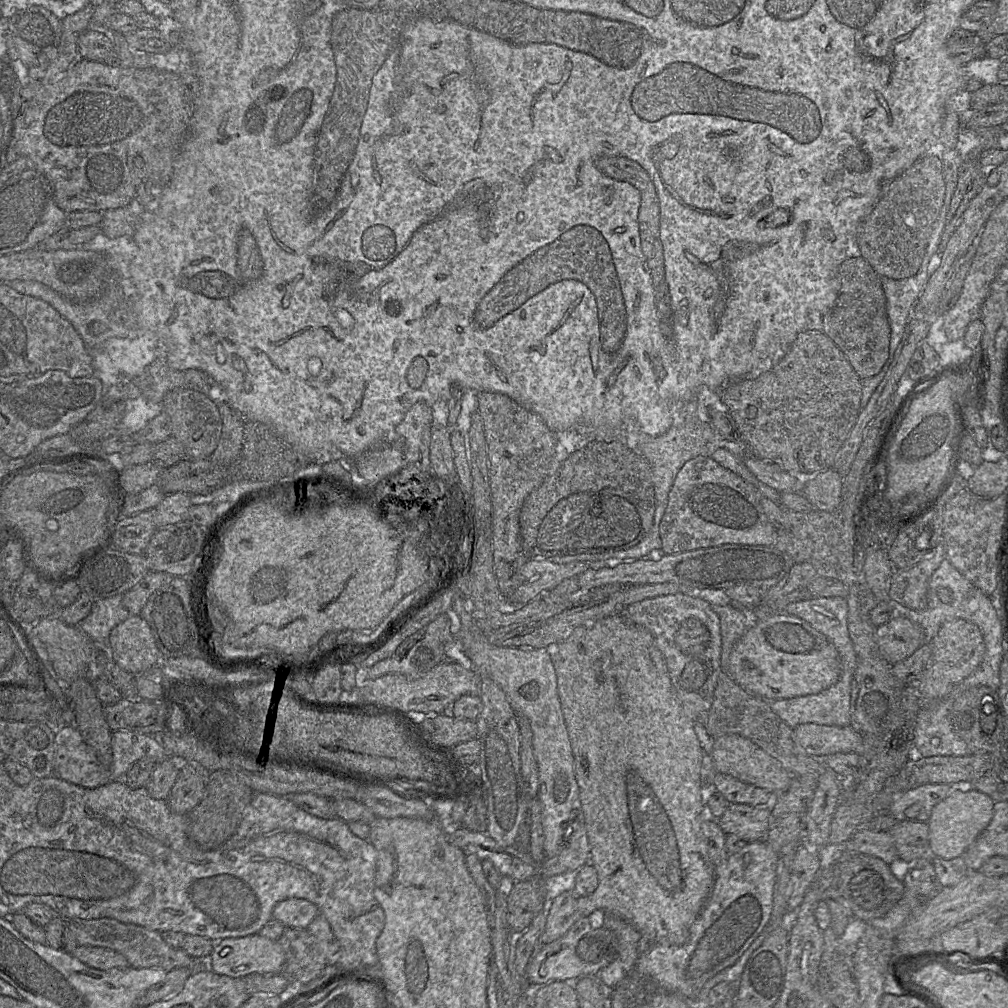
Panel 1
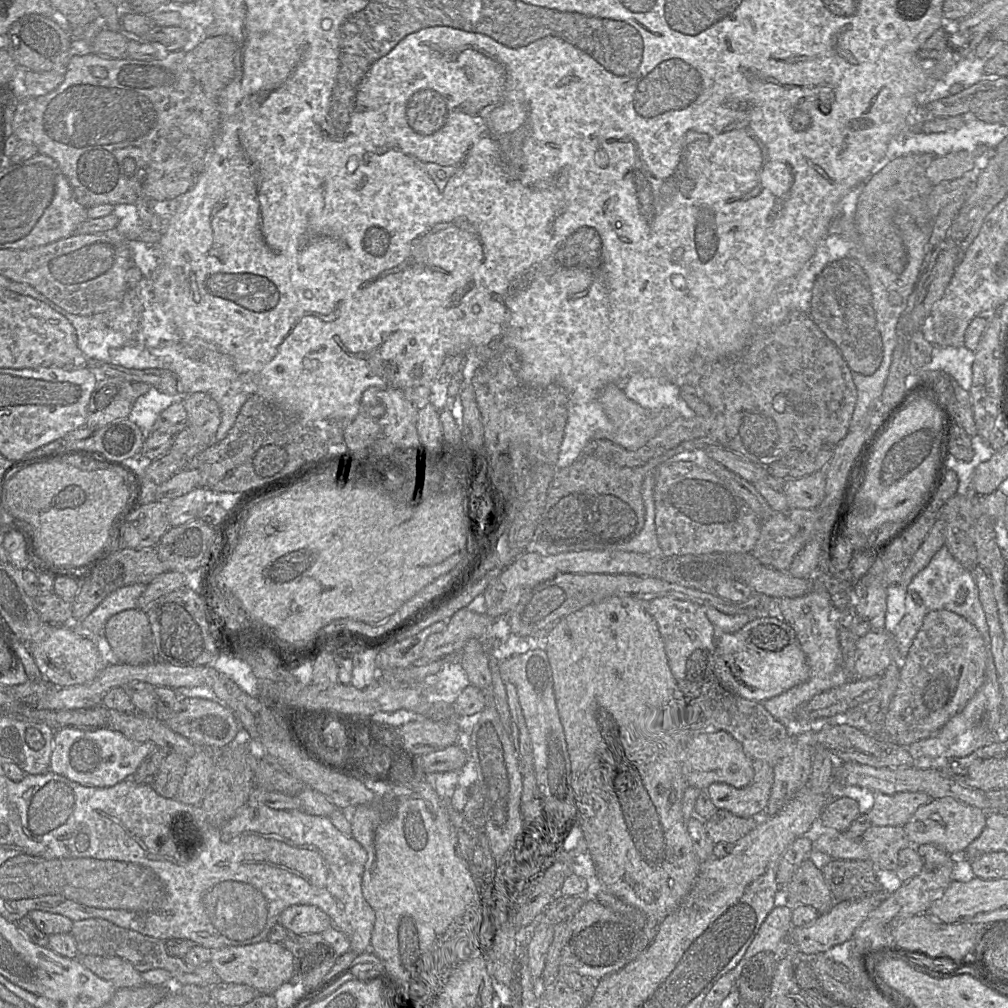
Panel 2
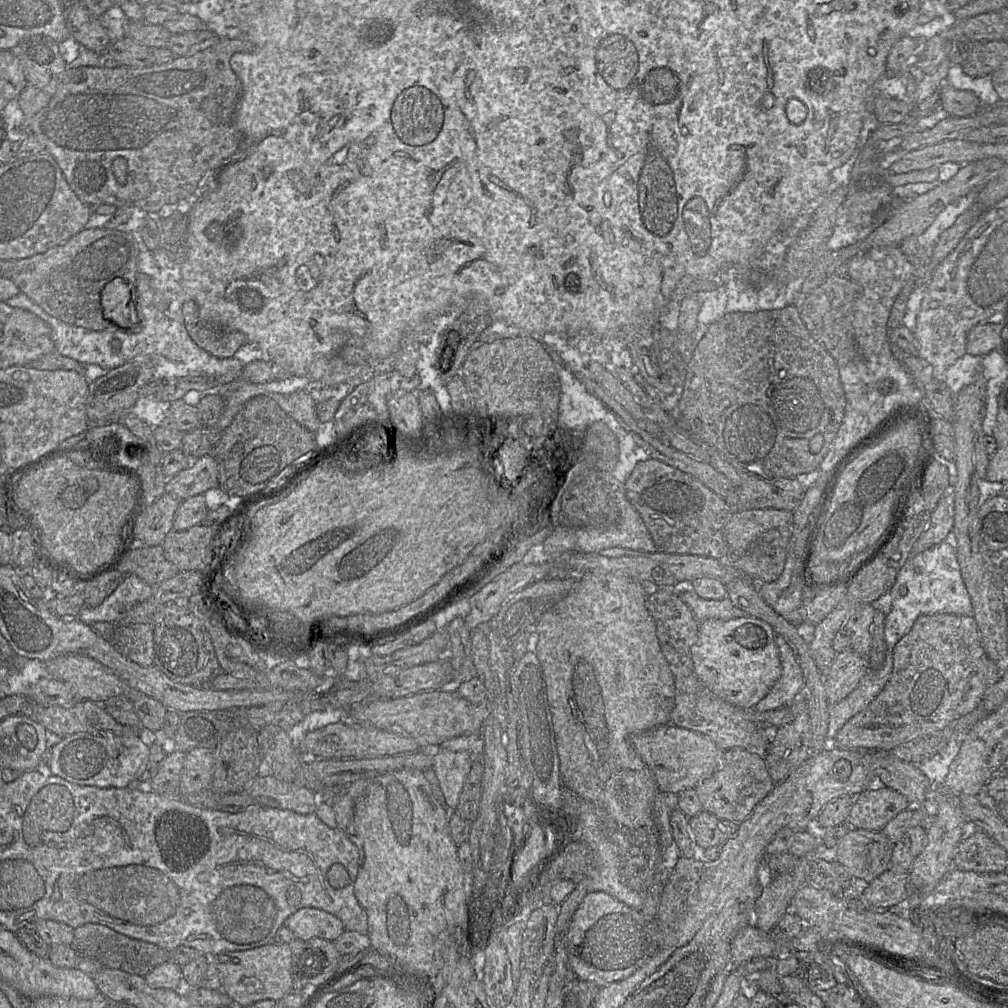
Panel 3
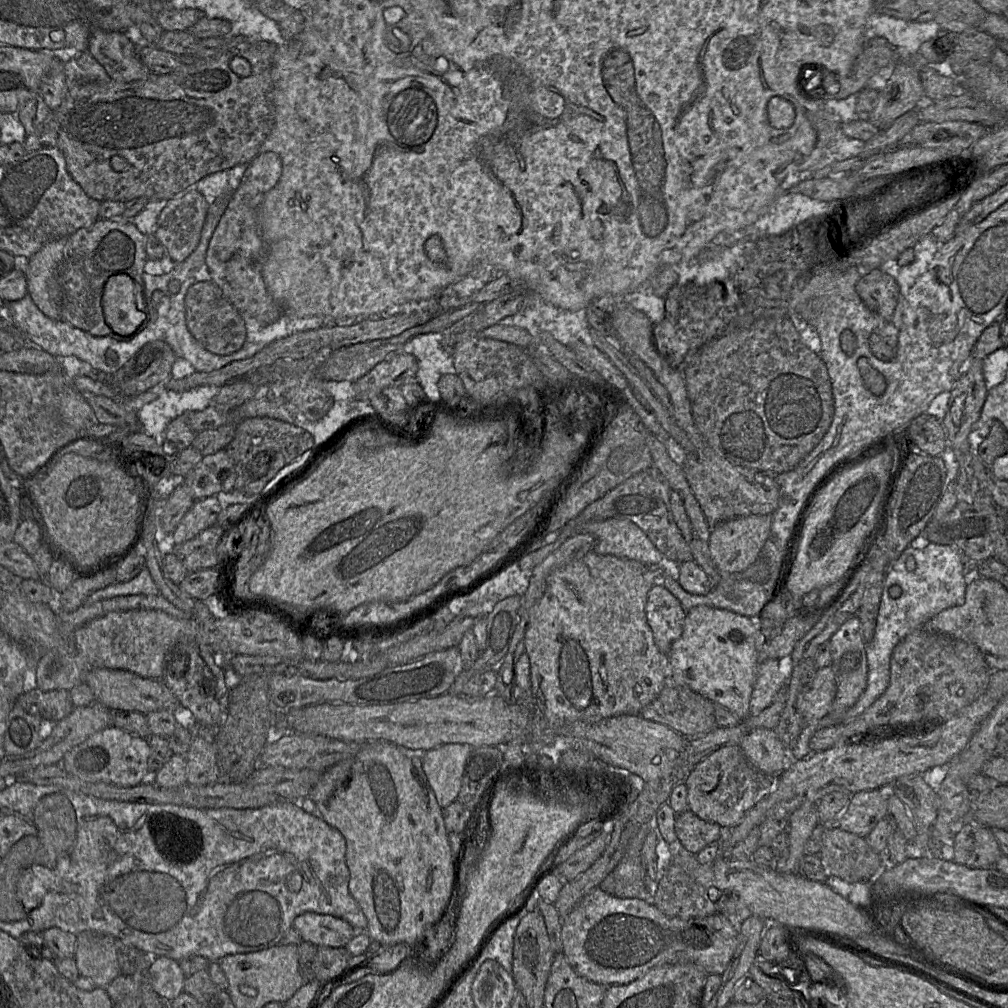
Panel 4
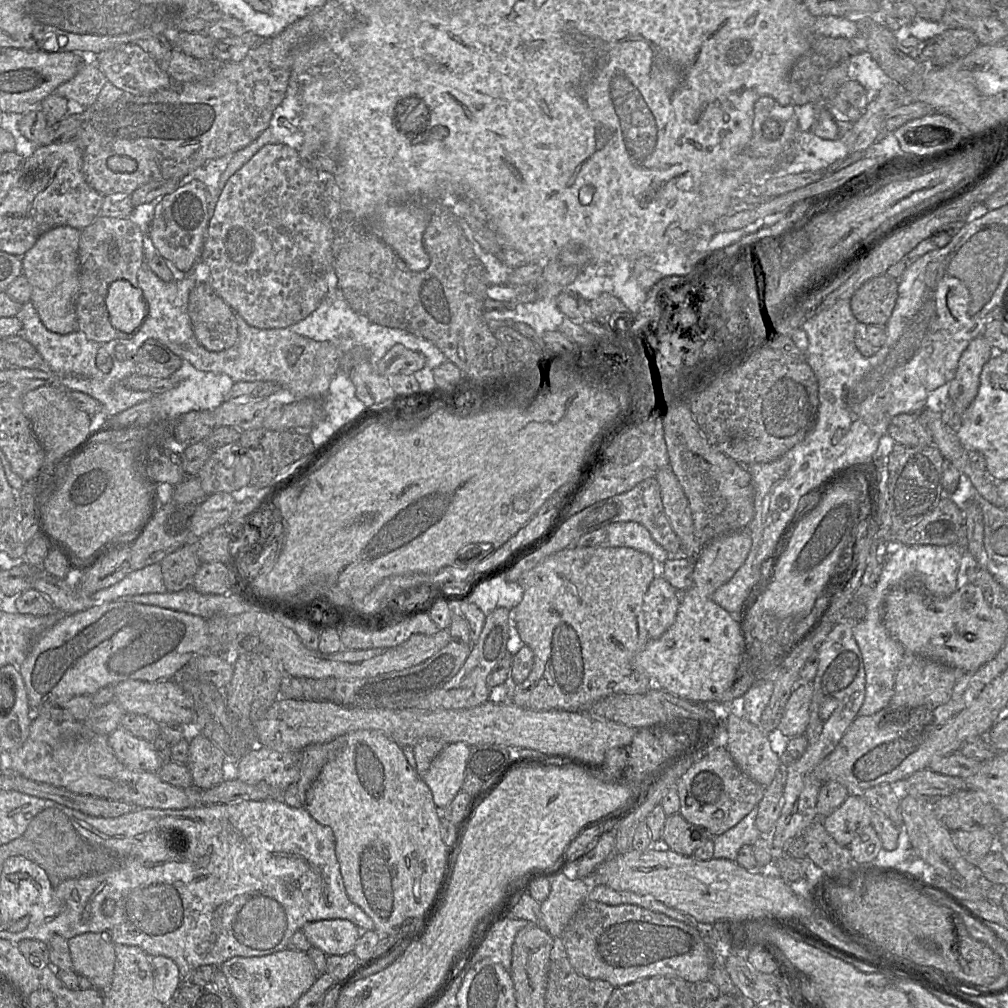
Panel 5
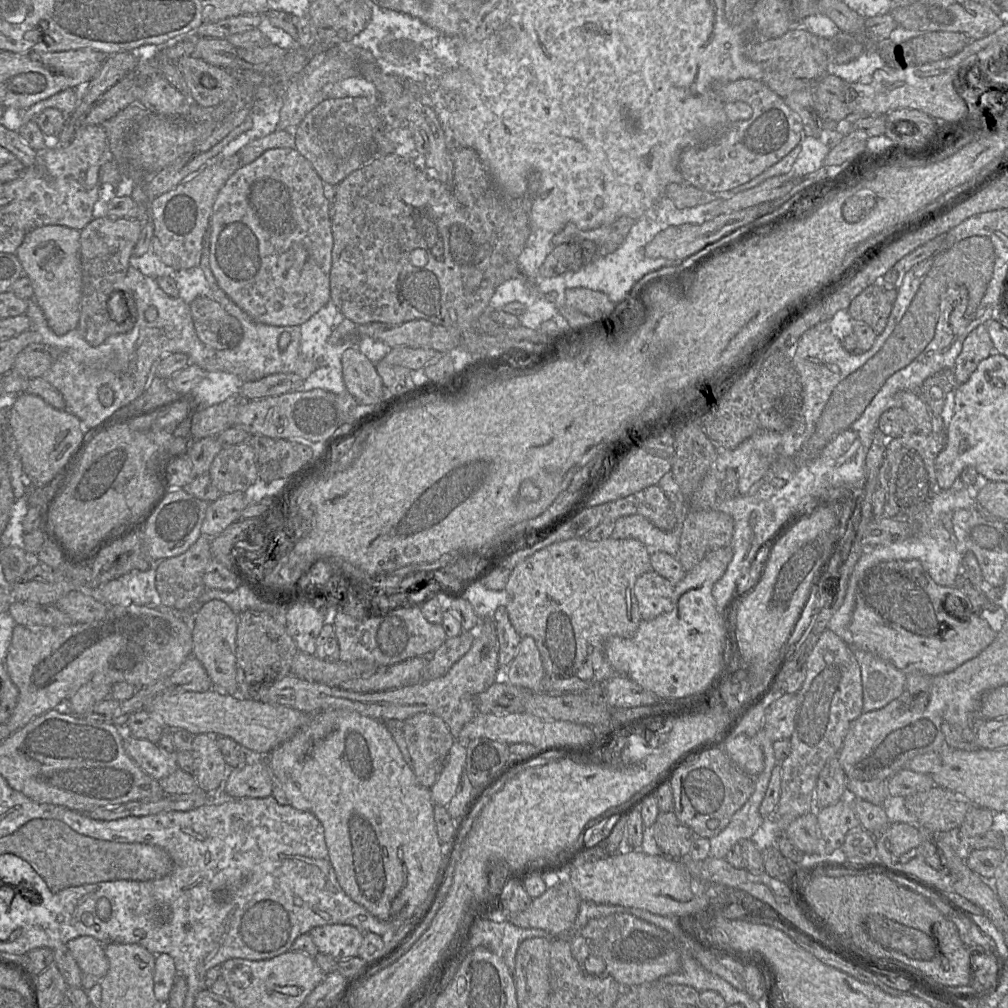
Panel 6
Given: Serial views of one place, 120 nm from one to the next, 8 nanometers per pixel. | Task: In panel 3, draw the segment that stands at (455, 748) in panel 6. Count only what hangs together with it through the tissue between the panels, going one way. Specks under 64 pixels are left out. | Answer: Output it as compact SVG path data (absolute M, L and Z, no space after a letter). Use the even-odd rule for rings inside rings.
M443 747L432 750L432 769L439 781L447 809L456 809L463 784L472 765L468 751L451 751Z

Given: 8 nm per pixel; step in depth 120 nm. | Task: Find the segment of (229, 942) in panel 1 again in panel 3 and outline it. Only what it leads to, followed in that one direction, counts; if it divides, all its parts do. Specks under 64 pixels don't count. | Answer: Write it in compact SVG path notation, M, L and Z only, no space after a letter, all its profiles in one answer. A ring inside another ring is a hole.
M266 944L249 950L223 952L211 958L214 958L222 975L222 990L238 1007L267 999L278 1002L293 992L292 952L289 944Z

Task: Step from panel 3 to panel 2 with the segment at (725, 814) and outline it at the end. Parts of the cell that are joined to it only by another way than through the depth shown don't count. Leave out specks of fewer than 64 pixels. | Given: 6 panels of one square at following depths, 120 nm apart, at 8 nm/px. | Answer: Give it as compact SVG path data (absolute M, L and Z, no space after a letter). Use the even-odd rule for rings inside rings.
M761 760L752 761L752 782L743 788L714 782L707 793L718 810L724 809L739 817L762 817L767 808L774 783L774 765Z

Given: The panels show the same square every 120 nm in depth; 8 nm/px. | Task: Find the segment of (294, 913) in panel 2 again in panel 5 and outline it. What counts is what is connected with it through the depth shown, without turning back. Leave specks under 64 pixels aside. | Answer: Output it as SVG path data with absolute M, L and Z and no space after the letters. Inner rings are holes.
M331 919L309 922L302 932L312 947L329 955L353 953L360 938L358 927L347 919Z

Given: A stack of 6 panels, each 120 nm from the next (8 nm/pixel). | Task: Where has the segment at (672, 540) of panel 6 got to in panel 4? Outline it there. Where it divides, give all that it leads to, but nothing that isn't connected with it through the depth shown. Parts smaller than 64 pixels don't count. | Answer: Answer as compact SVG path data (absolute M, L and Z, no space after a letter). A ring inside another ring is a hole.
M611 518L589 522L585 525L581 525L579 533L594 535L596 538L596 545L593 552L601 555L615 555L622 558L637 560L649 567L658 567L658 564L664 557L645 532L628 519Z

